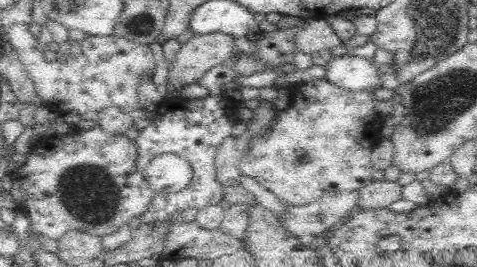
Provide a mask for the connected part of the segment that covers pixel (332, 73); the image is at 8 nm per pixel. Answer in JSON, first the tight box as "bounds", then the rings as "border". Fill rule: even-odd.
{"bounds":[323,53,380,92],"border":[[[351,53],[331,58],[325,64],[323,79],[332,82],[335,86],[348,91],[373,92],[376,84],[380,84],[377,72],[380,65],[372,64],[370,59],[361,54],[354,56]]]}

